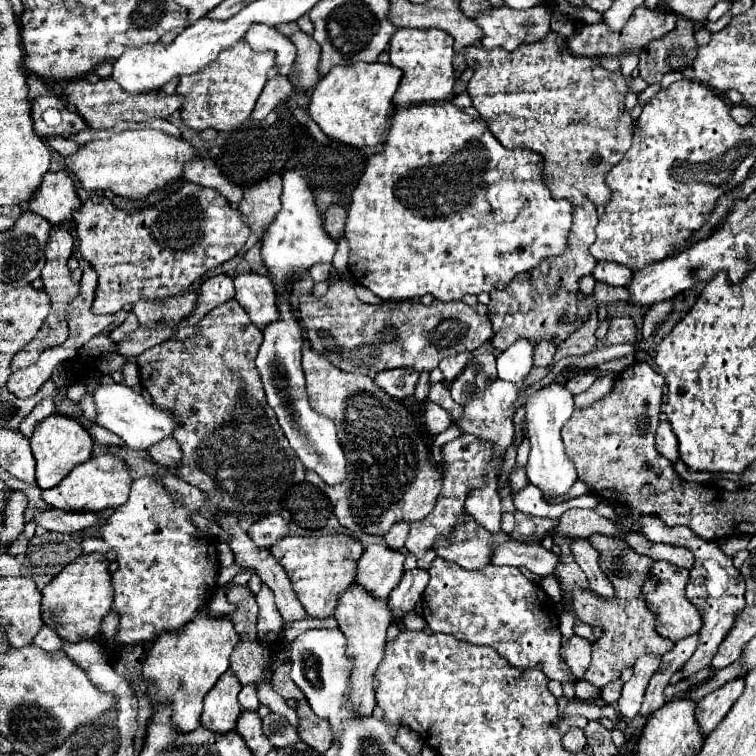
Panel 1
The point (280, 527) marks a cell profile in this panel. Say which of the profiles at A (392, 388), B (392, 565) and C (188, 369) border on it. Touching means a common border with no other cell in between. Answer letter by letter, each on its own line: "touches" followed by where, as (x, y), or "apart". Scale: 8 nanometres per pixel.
A: apart
B: apart
C: touches (266, 514)

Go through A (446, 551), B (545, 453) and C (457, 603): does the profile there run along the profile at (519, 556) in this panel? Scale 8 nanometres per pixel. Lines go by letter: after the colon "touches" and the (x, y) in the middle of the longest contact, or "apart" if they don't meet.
A: touches (497, 549)
B: apart
C: touches (504, 565)

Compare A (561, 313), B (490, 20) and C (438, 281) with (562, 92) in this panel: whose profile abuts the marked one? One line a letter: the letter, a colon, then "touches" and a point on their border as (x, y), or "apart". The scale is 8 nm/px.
A: touches (584, 202)
B: touches (516, 48)
C: touches (526, 149)

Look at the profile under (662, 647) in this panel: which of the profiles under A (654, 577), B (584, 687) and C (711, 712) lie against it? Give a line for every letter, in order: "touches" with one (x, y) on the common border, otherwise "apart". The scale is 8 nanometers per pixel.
A: touches (649, 608)
B: touches (591, 683)
C: apart

